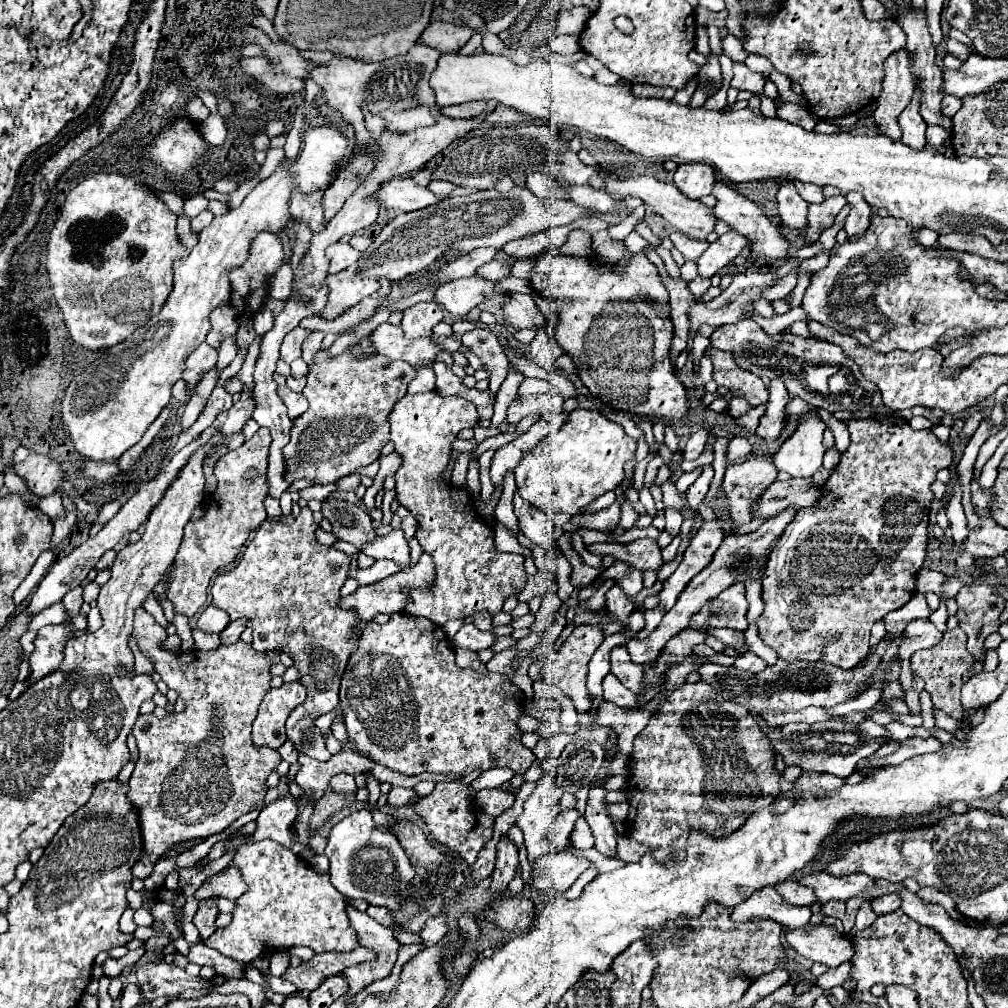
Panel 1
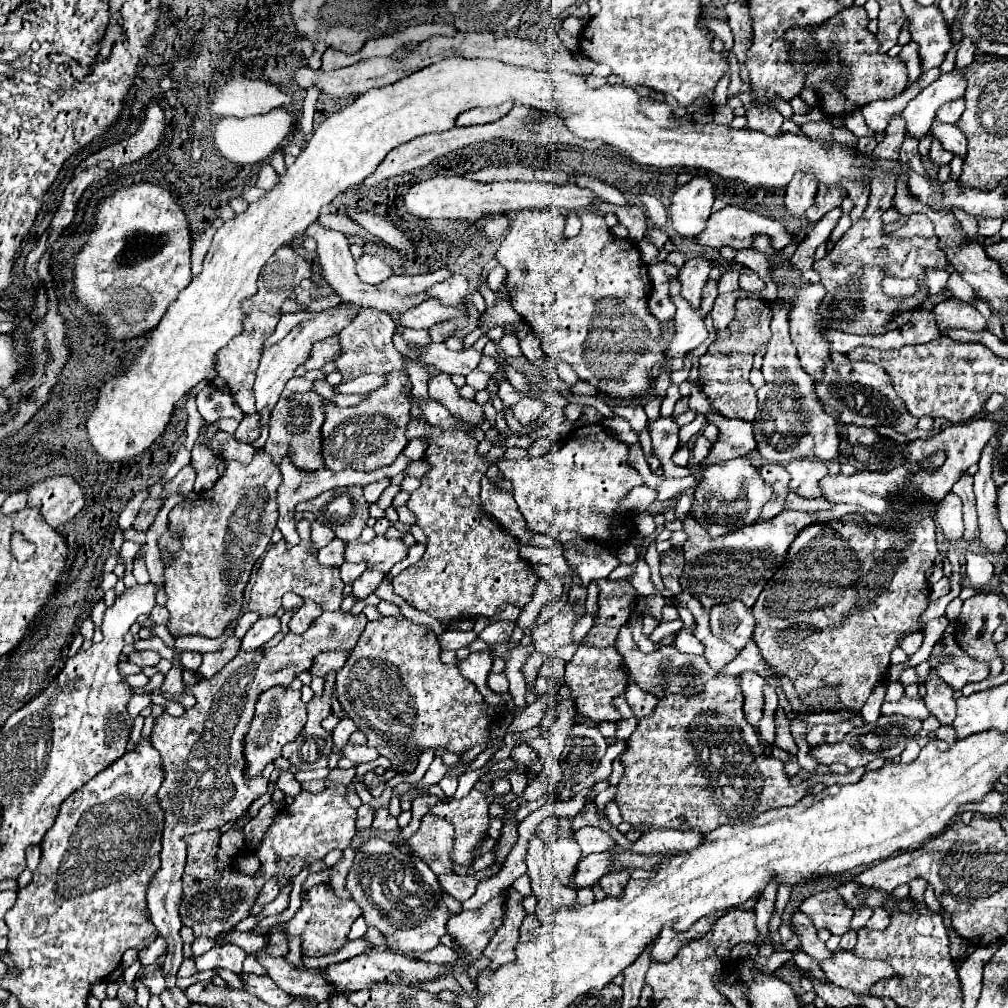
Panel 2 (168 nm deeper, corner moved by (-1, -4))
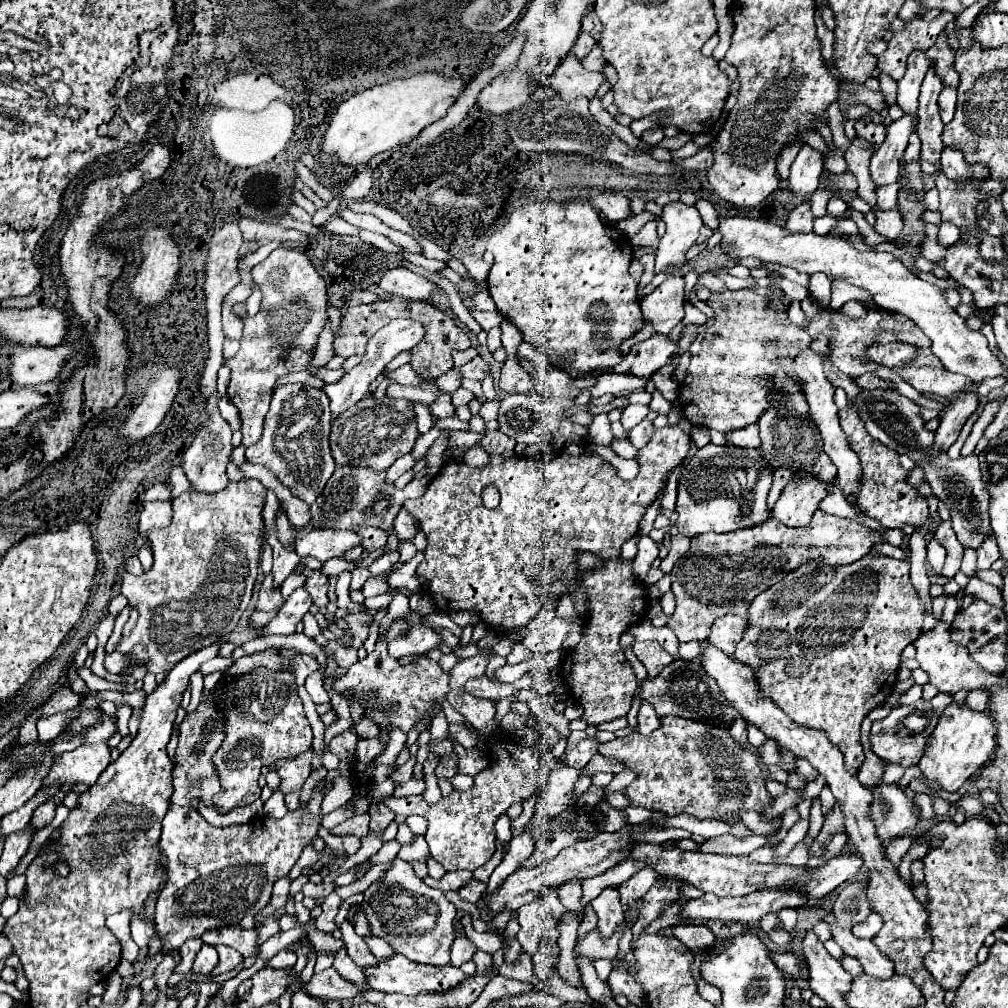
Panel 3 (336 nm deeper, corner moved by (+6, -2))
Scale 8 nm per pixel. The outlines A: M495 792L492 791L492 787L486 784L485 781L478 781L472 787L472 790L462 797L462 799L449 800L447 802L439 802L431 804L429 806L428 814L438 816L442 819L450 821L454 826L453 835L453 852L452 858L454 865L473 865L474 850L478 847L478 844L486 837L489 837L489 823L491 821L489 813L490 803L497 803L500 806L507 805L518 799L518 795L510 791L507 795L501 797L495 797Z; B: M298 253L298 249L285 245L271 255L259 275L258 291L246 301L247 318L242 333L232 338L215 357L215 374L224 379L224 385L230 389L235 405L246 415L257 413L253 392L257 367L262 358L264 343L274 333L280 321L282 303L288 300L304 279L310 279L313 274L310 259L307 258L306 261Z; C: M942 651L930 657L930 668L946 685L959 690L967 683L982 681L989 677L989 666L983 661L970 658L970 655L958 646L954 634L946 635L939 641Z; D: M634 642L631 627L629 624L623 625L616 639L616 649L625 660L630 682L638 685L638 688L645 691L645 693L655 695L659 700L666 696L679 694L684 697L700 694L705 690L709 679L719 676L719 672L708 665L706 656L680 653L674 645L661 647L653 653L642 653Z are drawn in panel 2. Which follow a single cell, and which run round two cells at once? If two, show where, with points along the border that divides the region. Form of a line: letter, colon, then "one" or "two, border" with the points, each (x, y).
A: one
B: one
C: one
D: one

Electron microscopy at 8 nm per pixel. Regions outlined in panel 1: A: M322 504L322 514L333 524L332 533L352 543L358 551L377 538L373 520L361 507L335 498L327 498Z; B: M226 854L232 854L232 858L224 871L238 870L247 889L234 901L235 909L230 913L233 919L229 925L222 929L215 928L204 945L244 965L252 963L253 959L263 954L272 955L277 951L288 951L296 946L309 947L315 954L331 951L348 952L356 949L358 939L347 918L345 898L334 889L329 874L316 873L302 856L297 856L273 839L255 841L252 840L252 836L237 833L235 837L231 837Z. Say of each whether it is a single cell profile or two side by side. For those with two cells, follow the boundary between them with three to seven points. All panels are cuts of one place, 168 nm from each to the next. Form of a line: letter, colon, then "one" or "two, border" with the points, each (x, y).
A: one
B: one

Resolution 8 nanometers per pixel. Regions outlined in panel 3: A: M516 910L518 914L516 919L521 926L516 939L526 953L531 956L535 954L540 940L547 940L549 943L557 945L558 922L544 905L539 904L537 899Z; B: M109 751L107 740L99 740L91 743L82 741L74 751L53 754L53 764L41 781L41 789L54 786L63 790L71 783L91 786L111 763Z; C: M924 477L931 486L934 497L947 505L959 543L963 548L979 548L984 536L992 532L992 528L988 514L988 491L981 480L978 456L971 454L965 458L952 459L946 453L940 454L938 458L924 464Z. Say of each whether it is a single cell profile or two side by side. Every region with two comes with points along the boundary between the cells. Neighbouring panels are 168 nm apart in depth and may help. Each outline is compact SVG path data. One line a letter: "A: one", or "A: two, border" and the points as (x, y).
A: one
B: one
C: one

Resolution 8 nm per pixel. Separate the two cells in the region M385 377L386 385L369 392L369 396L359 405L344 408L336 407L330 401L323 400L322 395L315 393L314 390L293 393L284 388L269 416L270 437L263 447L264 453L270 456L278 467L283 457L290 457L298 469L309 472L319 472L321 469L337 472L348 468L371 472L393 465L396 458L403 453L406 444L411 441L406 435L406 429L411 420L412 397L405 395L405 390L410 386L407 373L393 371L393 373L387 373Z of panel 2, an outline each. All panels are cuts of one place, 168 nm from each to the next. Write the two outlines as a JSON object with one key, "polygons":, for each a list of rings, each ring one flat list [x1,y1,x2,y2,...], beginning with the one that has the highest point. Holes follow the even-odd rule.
{"polygons":[[[393,371,385,377,387,384,369,392,369,396,359,405,340,408,324,400,326,418,322,426,322,451,325,469,335,472,348,468,375,471,393,465,411,441,406,435,412,402,412,397,405,395,405,390,410,386,409,375]],[[284,388,269,416,270,432,268,441,263,447,266,456,279,467,283,457,290,457,300,470,319,472,325,469,322,451,322,426,326,418,322,395,314,390,305,393,293,393]]]}

